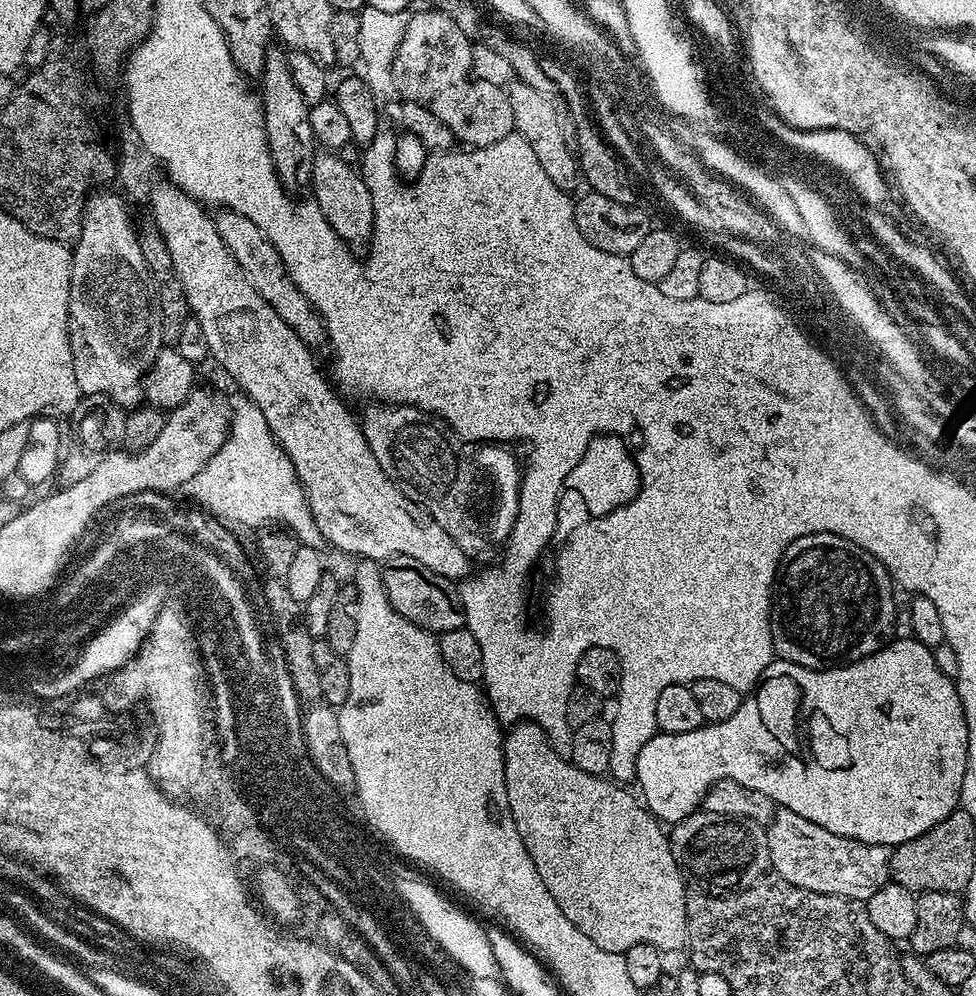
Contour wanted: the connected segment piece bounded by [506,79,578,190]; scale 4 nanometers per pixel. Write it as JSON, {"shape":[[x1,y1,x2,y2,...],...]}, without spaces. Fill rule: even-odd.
{"shape":[[513,79,512,83,507,85,506,91,510,98,510,110,514,110,515,131,522,138,526,138,526,142,530,142,530,150,538,154,538,162,542,162,542,170,546,170,550,182,554,182,554,186,559,188,571,189,571,184,578,180,578,160,574,155,569,133,567,136,560,125,561,105,556,105,545,89,526,80]]}

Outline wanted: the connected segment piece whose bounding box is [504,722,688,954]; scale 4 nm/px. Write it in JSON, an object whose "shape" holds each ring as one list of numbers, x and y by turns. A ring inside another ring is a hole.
{"shape":[[517,722,507,729,504,736,504,773,506,774,506,802,510,806,514,826,518,826,518,834,526,846,542,882,546,882,546,890,550,890,550,898,554,898,554,902,558,902,558,910,562,910,562,914,566,914,566,918,570,918,570,922,574,922,574,926,578,926,578,930,582,930,582,934,586,934,586,938,590,938,590,942,602,946,602,950,621,954,630,946,639,944,649,944,659,948,665,954,676,952,679,948,681,951,687,945,688,896,686,891,684,892,685,873,681,872,680,866,674,858,669,833,662,827,661,821,657,820,635,795,632,797,624,789,627,787,604,776,591,776,575,768,571,759,559,756,555,752,554,746,548,741,548,735,537,724,531,722]]}

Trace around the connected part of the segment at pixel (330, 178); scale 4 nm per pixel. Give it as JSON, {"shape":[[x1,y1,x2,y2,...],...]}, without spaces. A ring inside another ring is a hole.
{"shape":[[324,150,316,155,312,163,312,179,316,204,322,210,326,222,344,239,345,244,357,246,367,245,372,239,372,223,374,222,374,202,370,198,370,190,363,176,355,167,352,168,343,160,343,155,332,150]]}

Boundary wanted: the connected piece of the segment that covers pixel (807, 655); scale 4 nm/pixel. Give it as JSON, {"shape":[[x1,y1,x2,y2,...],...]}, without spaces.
{"shape":[[815,532,803,536,785,550,776,572,774,599,770,609,772,646,781,660,807,668,830,668,852,664,892,643,896,635,898,605,892,597,894,581,884,563,865,548,841,536]]}

